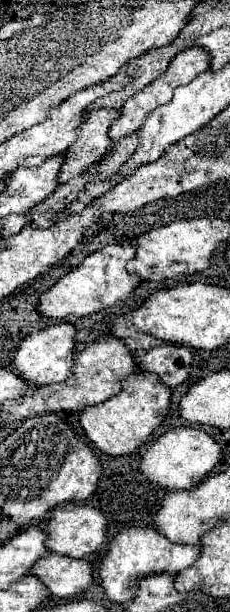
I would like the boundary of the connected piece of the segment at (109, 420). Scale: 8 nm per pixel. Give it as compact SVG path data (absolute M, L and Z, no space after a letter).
M133 372L121 380L119 394L111 396L109 400L79 410L79 424L83 426L83 432L87 438L107 456L121 456L135 452L157 426L165 420L169 412L169 396L171 390L163 388L155 376L149 372Z

